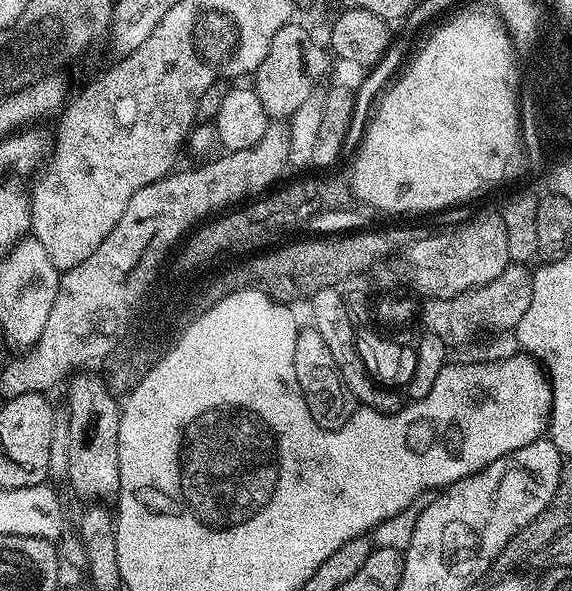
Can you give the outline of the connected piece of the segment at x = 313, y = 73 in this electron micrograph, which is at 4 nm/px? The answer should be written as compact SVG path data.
M296 23L284 25L275 31L275 39L271 39L271 47L267 47L263 63L259 63L257 72L251 77L251 87L259 95L259 103L263 103L263 111L267 111L270 119L292 117L303 99L314 96L316 89L313 88L320 83L325 68L331 62L330 54L323 45L322 49L320 43Z

